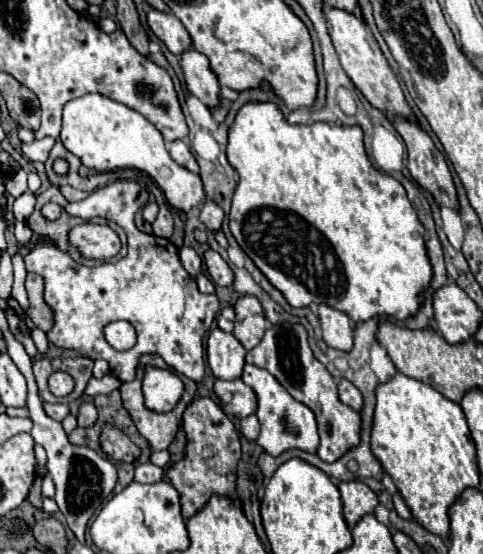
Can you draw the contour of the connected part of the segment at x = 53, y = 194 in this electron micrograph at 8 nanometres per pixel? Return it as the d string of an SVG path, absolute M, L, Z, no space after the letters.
M50 186L46 192L42 192L42 194L38 196L38 202L36 202L34 212L40 214L40 206L46 204L46 202L62 202L62 194L60 194L60 190L58 190L56 186Z

